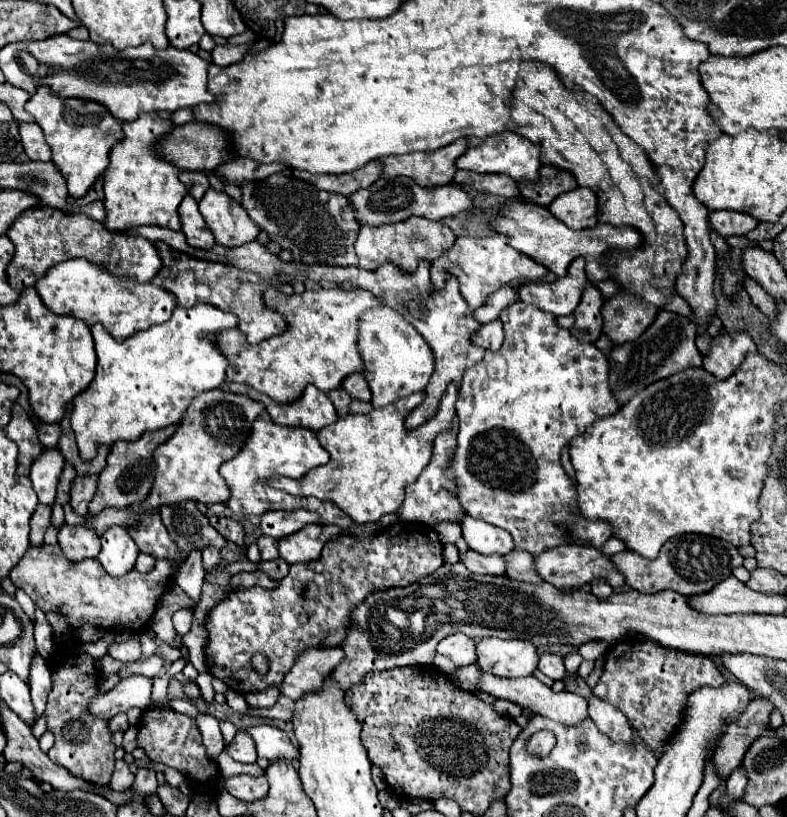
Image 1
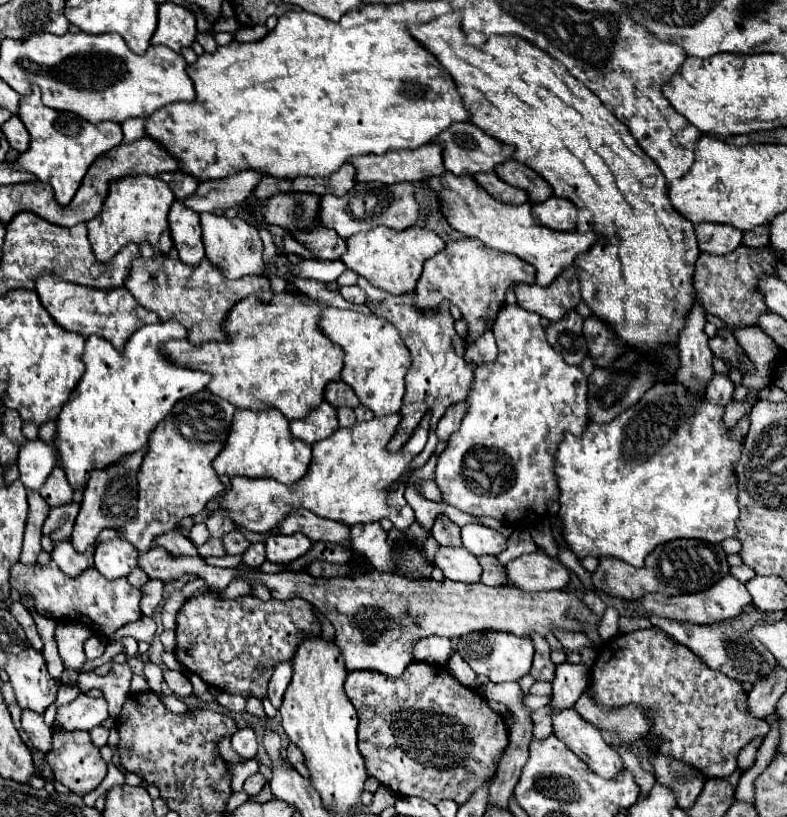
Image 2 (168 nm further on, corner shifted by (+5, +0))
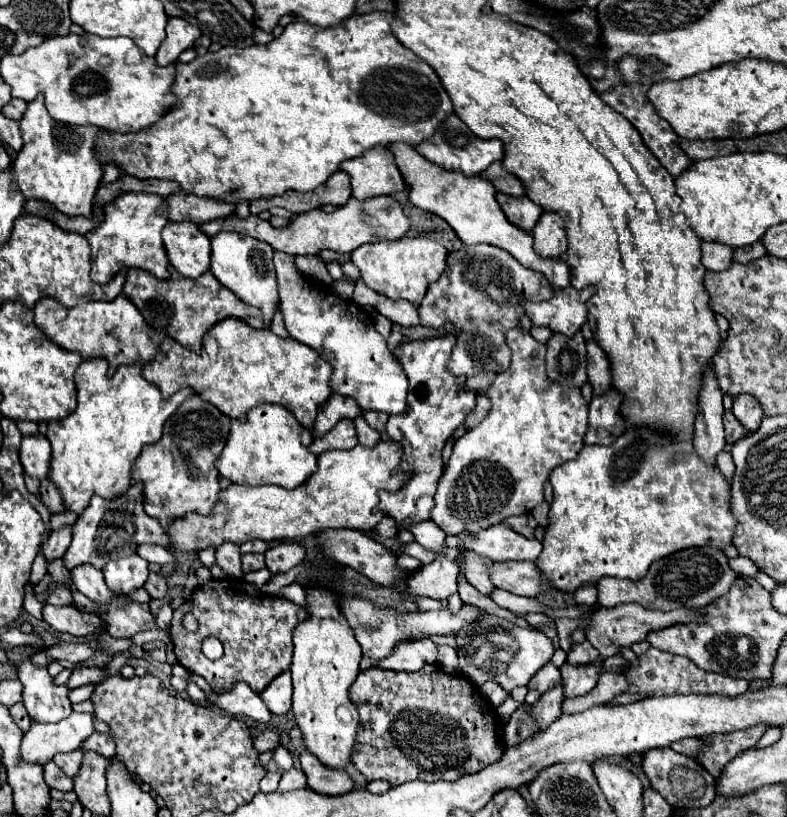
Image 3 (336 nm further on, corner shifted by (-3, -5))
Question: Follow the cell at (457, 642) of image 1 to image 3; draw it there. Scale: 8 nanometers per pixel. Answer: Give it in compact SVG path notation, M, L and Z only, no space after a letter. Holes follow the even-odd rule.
M419 638L419 640L411 640L411 642L405 642L405 644L397 644L397 648L393 648L393 652L387 656L387 660L381 660L381 666L383 670L405 670L405 672L417 672L421 670L425 664L433 664L437 660L437 644L433 644L429 638Z

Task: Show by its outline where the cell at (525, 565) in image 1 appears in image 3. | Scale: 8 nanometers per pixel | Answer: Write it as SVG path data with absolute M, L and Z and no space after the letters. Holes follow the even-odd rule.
M467 550L467 552L463 554L463 560L465 560L465 568L463 568L461 572L463 572L465 580L467 580L473 588L477 588L481 594L489 596L489 592L495 588L495 586L491 584L491 580L489 580L489 566L493 564L493 560L485 558L485 556L477 556L477 554L471 552L471 550Z

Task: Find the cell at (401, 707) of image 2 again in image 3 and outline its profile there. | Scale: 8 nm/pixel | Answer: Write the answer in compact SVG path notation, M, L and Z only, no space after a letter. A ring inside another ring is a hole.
M425 664L419 672L369 668L353 682L349 698L359 710L359 734L351 762L369 782L387 780L391 786L399 786L411 780L457 780L461 770L449 768L451 756L465 756L465 762L495 762L503 756L503 746L497 740L497 712L493 704L471 680L467 680L467 676L447 674L437 664Z

